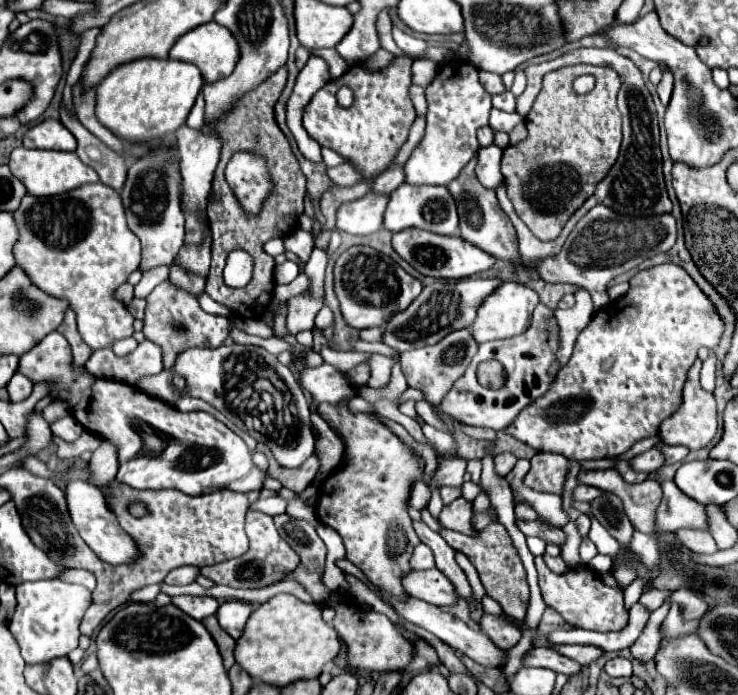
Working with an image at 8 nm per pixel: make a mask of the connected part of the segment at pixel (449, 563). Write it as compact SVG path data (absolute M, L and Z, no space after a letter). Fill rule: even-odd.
M413 520L413 528L417 530L419 540L433 550L437 568L457 586L457 592L469 602L469 606L471 606L471 618L479 622L479 618L483 616L483 608L481 608L481 604L473 604L471 602L471 586L469 586L467 578L465 578L465 572L455 562L455 550L437 532L433 532L425 522Z

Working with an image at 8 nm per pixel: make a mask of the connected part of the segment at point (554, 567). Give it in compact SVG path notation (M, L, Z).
M544 554L543 558L550 570L556 574L566 574L569 572L569 570L571 570L571 568L564 562L561 556L552 557L548 554Z

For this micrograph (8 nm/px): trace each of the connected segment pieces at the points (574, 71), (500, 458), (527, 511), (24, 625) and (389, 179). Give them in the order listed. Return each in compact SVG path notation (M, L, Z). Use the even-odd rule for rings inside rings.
M571 66L561 68L555 72L545 74L543 88L525 118L529 136L527 140L519 142L517 146L509 146L503 152L501 172L507 186L507 196L515 206L517 216L527 224L527 228L543 242L555 240L569 216L581 208L581 204L595 192L595 186L607 176L611 166L617 160L619 146L621 146L621 114L617 108L617 92L621 80L615 70L611 68L597 68L597 66ZM581 74L593 74L597 78L595 88L589 94L575 94L571 84Z
M502 452L494 457L495 470L502 477L513 469L516 462L517 458L509 452Z
M519 502L519 504L515 506L515 518L517 518L517 520L537 520L537 522L543 522L543 524L547 524L547 526L553 528L553 524L545 522L545 520L533 510L533 506L527 504L527 502Z
M61 580L23 582L17 586L17 608L9 620L9 630L21 646L21 656L27 664L49 662L51 658L65 656L77 648L79 622L91 604L91 592L85 586L67 584Z
M399 166L399 168L393 168L393 170L387 170L387 172L379 174L373 182L373 192L389 196L403 182L405 182L405 174L403 174L403 168Z

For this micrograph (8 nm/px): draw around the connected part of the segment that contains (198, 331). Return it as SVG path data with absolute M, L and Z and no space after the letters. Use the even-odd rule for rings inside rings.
M169 282L159 284L149 296L147 296L147 308L145 308L145 328L143 334L147 340L157 342L163 350L163 366L169 370L169 366L173 366L173 362L177 360L177 354L181 354L181 350L193 348L193 346L205 346L205 348L217 348L223 344L225 338L229 338L233 328L241 328L247 334L255 334L261 338L271 338L273 330L263 324L261 320L247 320L247 318L235 318L235 322L231 322L229 318L223 316L213 316L201 310L199 302L191 296L185 294L181 290L177 290L175 286L171 286Z

